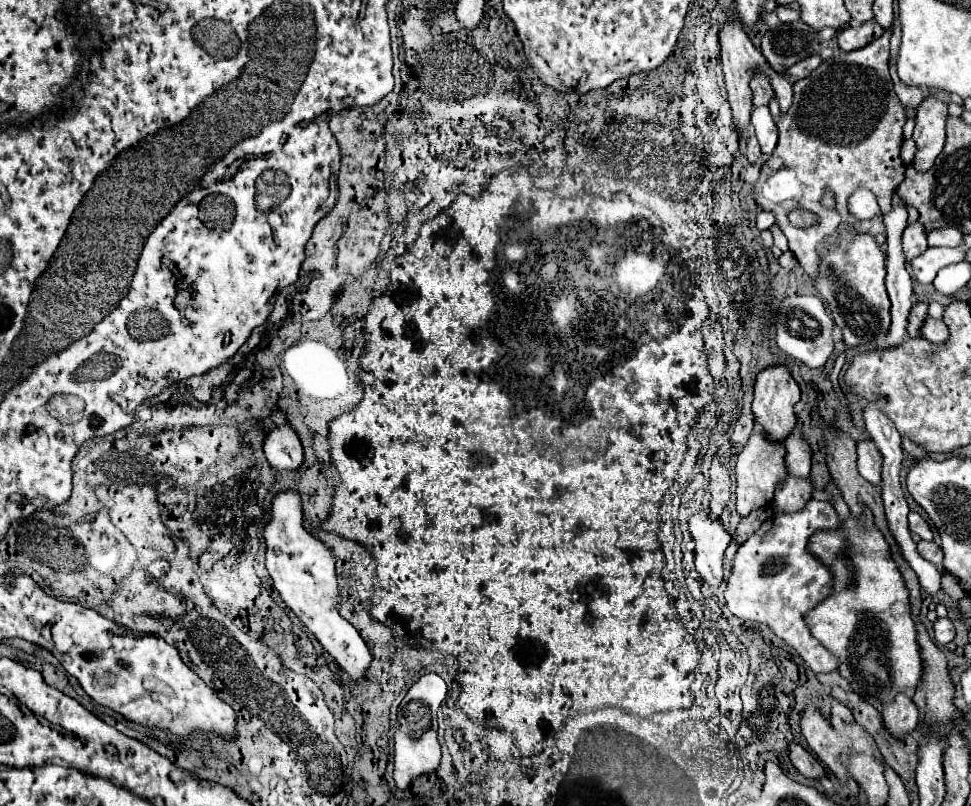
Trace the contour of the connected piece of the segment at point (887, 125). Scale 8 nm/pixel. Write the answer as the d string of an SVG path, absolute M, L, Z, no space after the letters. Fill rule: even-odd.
M886 31L880 39L872 41L870 45L866 45L862 49L856 49L856 51L850 51L850 53L840 53L838 57L822 61L820 67L816 71L812 71L812 75L808 75L808 77L804 77L804 79L794 83L792 107L778 121L780 137L778 137L776 151L764 163L760 179L758 179L756 187L754 187L756 205L762 211L774 213L776 225L788 237L790 251L794 253L794 257L798 259L802 269L812 279L818 277L820 259L830 247L830 243L826 239L828 237L836 237L838 227L842 223L850 225L854 233L872 235L878 245L884 243L882 217L874 217L870 221L854 219L848 213L848 207L846 207L848 197L856 189L866 187L876 195L882 213L888 213L892 209L892 201L890 201L892 199L892 191L904 181L906 165L900 159L900 147L902 147L902 141L904 141L904 123L906 123L908 109L896 97L894 85L892 85L892 79L890 79L890 73L888 73L888 57L890 57L888 55L890 53L888 51L888 43L890 43L890 37L892 37L892 31ZM826 187L830 187L834 191L834 195L836 195L836 207L834 209L826 209L826 207L820 205L820 197L822 197ZM796 207L808 209L818 217L814 227L796 229L794 225L790 225L786 215Z

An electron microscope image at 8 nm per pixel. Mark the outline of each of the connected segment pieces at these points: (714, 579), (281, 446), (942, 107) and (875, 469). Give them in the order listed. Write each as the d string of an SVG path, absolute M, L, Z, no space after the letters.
M696 511L688 519L690 535L696 543L696 571L708 583L718 587L722 583L724 551L732 537L720 519L714 519L710 511Z
M288 423L278 425L268 433L264 441L264 453L270 467L276 471L298 471L304 463L304 449Z
M928 95L918 105L916 127L912 135L918 147L912 165L918 173L930 171L936 157L942 153L946 143L946 119L948 119L948 105L942 99Z
M870 441L858 443L858 473L874 487L882 485L882 455Z

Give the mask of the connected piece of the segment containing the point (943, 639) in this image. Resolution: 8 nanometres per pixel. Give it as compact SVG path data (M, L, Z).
M942 617L942 619L936 619L934 623L934 639L936 639L936 645L944 647L948 645L952 639L954 639L954 623L948 619L948 617Z

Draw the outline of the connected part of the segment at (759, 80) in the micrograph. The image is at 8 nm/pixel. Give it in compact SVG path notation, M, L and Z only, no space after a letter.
M762 73L754 75L754 79L750 81L750 87L752 87L752 93L754 93L754 107L768 105L774 99L774 91L772 91L768 79Z

